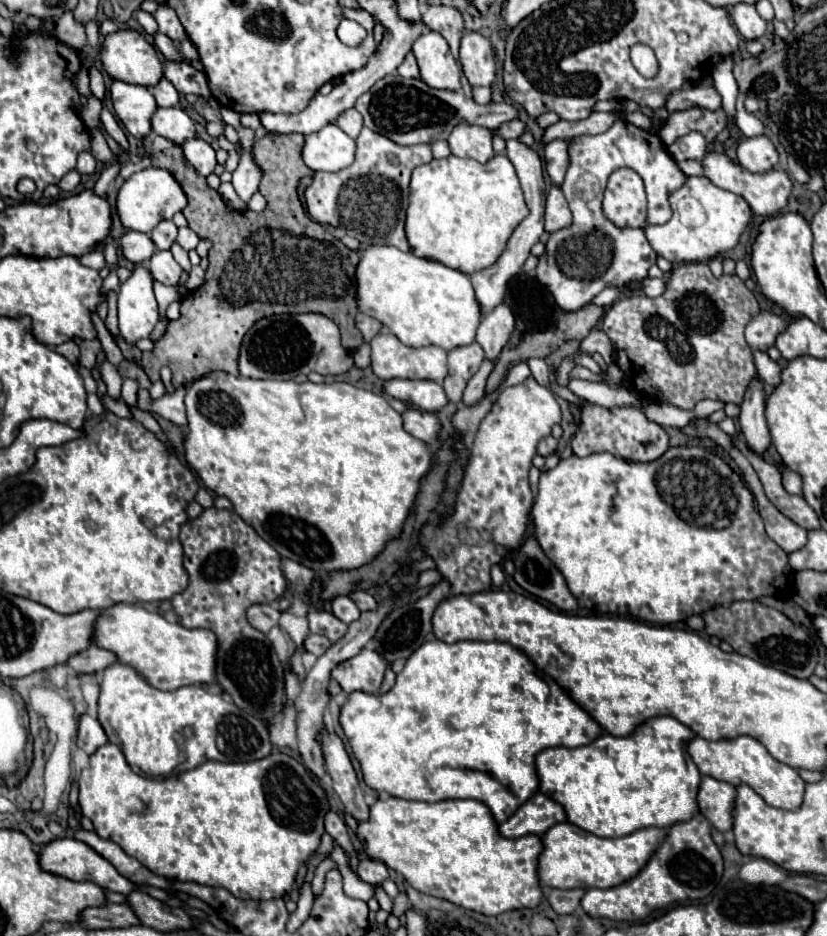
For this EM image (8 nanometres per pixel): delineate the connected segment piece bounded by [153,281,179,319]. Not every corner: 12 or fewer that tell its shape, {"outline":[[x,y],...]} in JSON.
{"outline":[[154,281],[160,319],[167,319],[167,307],[179,299],[176,286]]}

